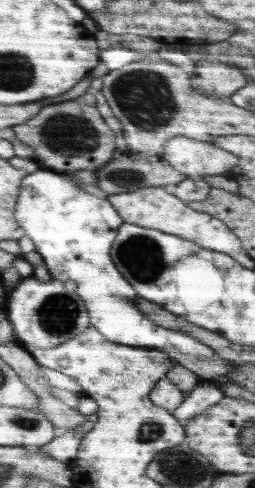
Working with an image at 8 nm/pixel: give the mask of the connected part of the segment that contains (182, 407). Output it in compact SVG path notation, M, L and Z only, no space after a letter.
M201 380L190 392L183 402L171 411L172 415L182 424L193 418L196 414L205 412L209 407L215 406L225 395L212 381Z

